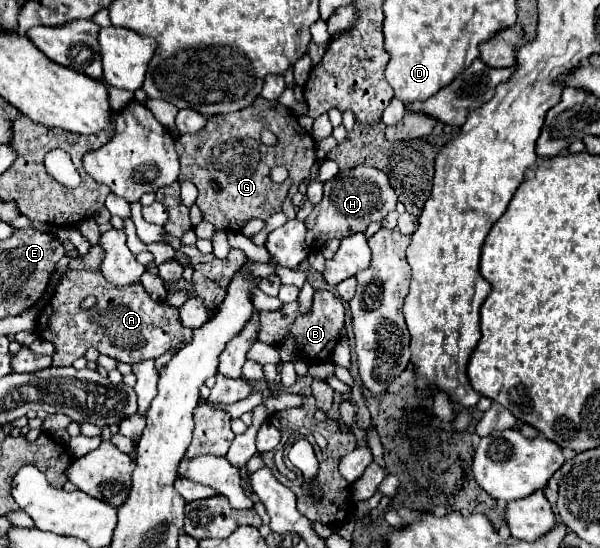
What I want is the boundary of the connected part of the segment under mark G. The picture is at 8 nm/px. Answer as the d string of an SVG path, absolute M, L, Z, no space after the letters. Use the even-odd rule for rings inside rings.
M258 97L250 107L210 117L206 127L192 135L180 135L176 139L176 153L180 157L180 177L178 181L192 181L198 187L196 205L200 207L204 221L210 221L222 231L242 231L250 219L266 221L274 213L282 211L282 203L292 185L300 185L316 161L316 141L306 133L296 113L286 109L276 101L264 101ZM268 129L276 135L278 143L268 147L260 141L260 133ZM276 165L288 169L288 179L274 183L270 171ZM212 181L218 183L218 193L212 189Z

